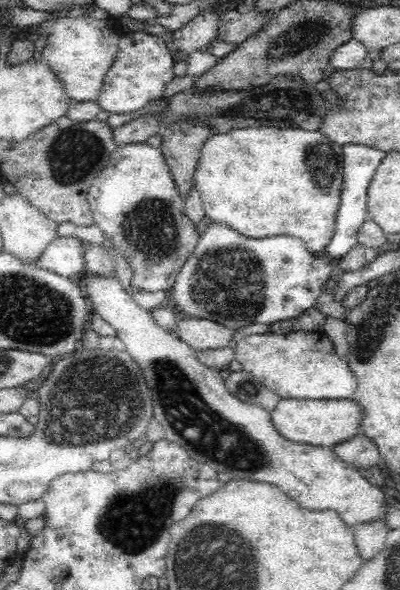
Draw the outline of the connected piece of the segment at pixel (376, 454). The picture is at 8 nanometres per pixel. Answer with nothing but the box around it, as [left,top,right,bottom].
[332,434,380,470]

